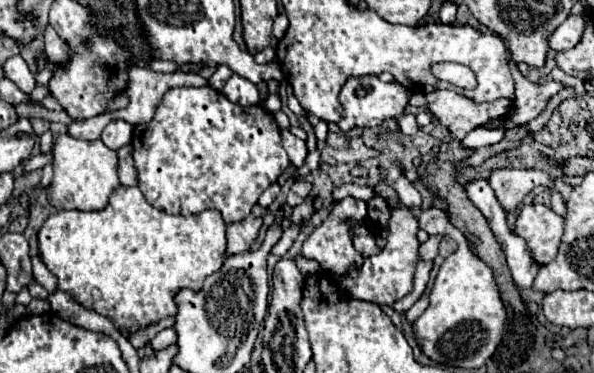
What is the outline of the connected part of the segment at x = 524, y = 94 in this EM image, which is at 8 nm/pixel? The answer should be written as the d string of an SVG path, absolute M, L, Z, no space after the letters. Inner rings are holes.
M510 61L510 67L512 67L512 75L514 75L514 81L516 81L516 107L514 107L514 113L510 115L510 119L506 121L506 127L518 127L518 125L524 125L528 123L530 119L538 117L548 99L552 95L556 95L564 85L560 81L548 81L548 83L530 83L518 69L516 69L516 63Z

